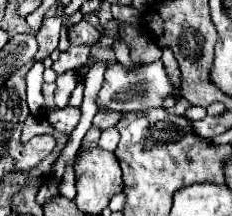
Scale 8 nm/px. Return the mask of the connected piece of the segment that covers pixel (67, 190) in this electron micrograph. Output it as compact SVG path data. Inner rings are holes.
M72 160L67 163L63 176L63 183L58 187L59 193L70 200L73 200L76 194L74 162L75 160Z

